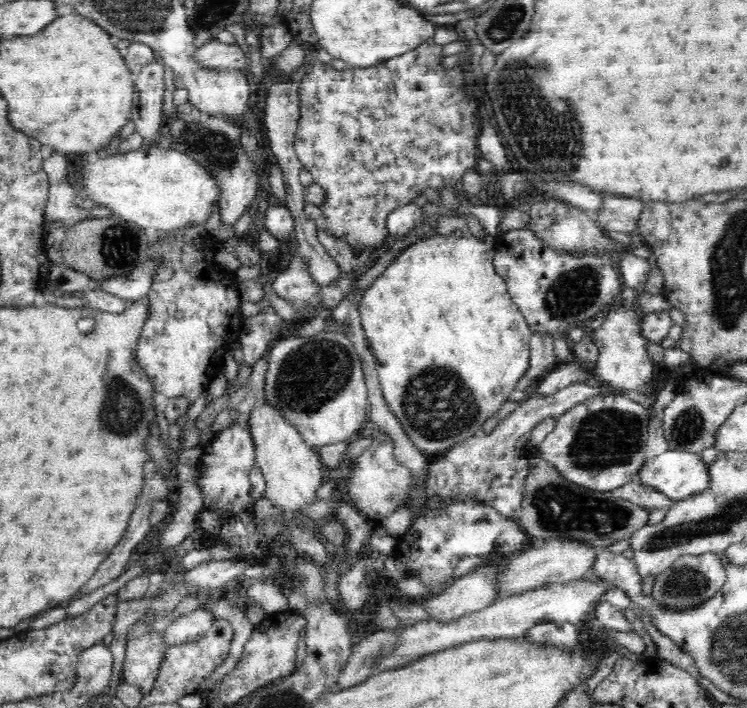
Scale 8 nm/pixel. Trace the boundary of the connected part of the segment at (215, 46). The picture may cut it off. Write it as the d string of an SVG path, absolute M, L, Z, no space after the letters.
M208 40L200 44L196 60L208 68L230 68L240 70L246 62L246 54L238 44L222 44L218 40Z

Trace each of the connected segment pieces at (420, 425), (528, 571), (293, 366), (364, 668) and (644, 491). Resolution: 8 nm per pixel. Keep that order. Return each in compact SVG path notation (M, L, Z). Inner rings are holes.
M454 234L448 236L432 236L432 238L424 238L418 244L412 244L410 248L406 248L388 268L382 276L378 276L378 280L364 290L364 298L360 302L360 314L362 314L362 326L366 330L366 338L372 346L372 352L376 354L376 362L378 362L378 374L380 374L380 382L382 382L382 392L384 392L384 400L388 402L388 408L396 414L396 418L400 420L402 428L406 430L408 438L412 440L412 444L426 452L426 454L438 454L438 452L446 452L456 448L456 444L464 444L466 440L470 440L472 436L480 434L482 426L486 420L490 420L492 416L496 416L504 404L512 398L512 394L516 392L516 388L520 388L522 378L528 374L528 368L532 364L532 328L526 320L526 316L520 312L518 304L514 304L514 298L508 292L508 286L504 282L504 278L496 272L494 266L494 258L498 252L498 238L488 236L484 240L478 238L456 238Z
M556 538L550 542L536 542L534 548L526 552L518 552L504 572L496 574L498 580L494 582L494 588L498 588L498 598L512 598L512 596L524 596L528 592L536 592L550 584L568 584L572 580L582 580L586 574L590 574L596 556L598 554L594 554L588 544L576 540Z
M324 330L308 338L284 336L274 342L268 362L266 398L300 430L306 446L318 450L322 446L350 442L368 426L368 380L356 344L344 332Z
M378 630L376 634L360 640L358 644L354 644L354 652L348 660L348 664L342 670L340 676L340 688L352 688L358 686L362 682L366 682L374 672L372 672L372 658L378 652L388 652L394 644L394 634L392 630Z
M640 480L628 482L622 488L612 490L612 496L628 500L628 502L634 502L634 504L646 508L646 510L652 510L652 508L672 508L672 504L674 504L672 498L668 498L666 494L660 494L656 488L650 488L650 486L642 484Z

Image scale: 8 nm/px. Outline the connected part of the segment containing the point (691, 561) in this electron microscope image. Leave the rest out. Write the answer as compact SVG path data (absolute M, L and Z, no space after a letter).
M704 554L704 556L684 556L672 568L662 572L654 582L652 598L654 602L668 610L668 612L690 612L700 608L702 604L710 602L726 584L728 572L720 562L718 554Z

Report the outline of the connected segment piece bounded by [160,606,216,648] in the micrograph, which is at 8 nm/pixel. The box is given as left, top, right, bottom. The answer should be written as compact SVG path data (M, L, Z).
M198 606L194 610L184 612L184 616L180 616L176 622L172 622L166 632L160 634L164 646L180 646L186 644L190 640L196 640L198 636L202 636L212 622L216 620L216 616L212 612L208 612L204 606Z

